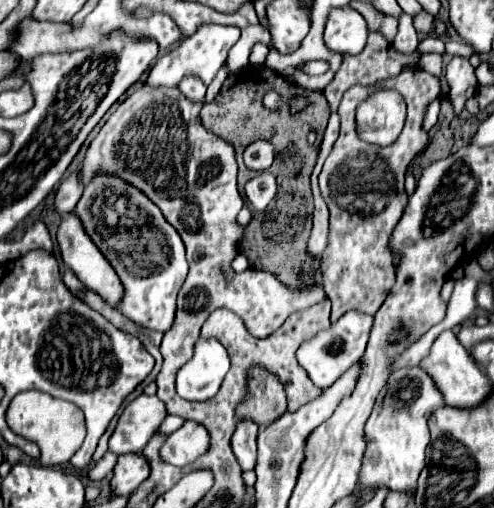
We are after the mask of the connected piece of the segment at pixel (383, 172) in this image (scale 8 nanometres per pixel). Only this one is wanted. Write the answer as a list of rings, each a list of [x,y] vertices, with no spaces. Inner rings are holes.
[[[411,67],[403,71],[403,75],[391,79],[387,87],[397,89],[409,107],[409,115],[399,139],[389,147],[379,147],[379,145],[363,143],[357,137],[355,107],[373,89],[363,89],[359,85],[351,87],[349,91],[345,91],[343,101],[337,109],[341,119],[339,139],[335,141],[333,151],[329,153],[323,171],[319,175],[321,195],[331,213],[329,245],[321,257],[323,289],[329,301],[333,303],[331,321],[337,321],[349,309],[375,315],[395,283],[389,241],[407,205],[407,193],[403,187],[405,171],[413,161],[413,157],[429,143],[429,133],[423,129],[423,119],[431,101],[435,101],[441,95],[439,77],[423,71],[421,67]],[[335,189],[345,189],[345,191],[335,195]],[[381,189],[391,189],[391,191],[381,191]]]

